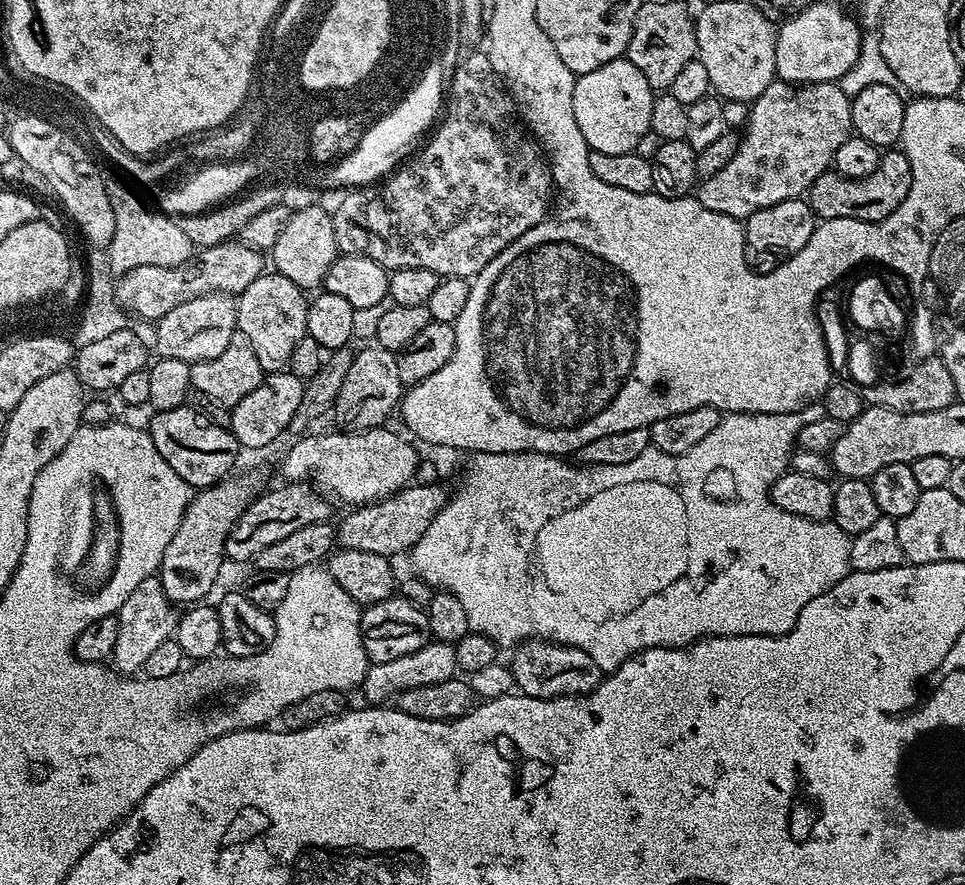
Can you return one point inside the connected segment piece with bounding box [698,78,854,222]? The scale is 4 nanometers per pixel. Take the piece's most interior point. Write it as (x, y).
(794, 131)

